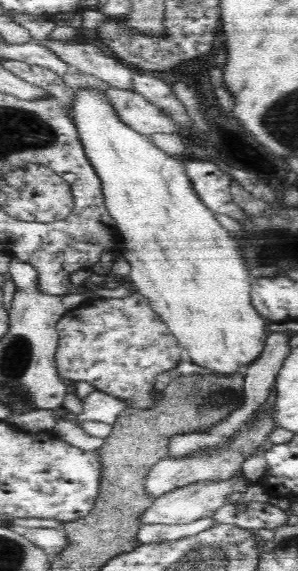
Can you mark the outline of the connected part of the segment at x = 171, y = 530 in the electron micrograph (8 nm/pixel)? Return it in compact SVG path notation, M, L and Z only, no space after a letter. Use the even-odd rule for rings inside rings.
M204 517L180 524L147 524L142 525L137 535L137 545L162 541L173 541L200 534L217 524L212 517Z

